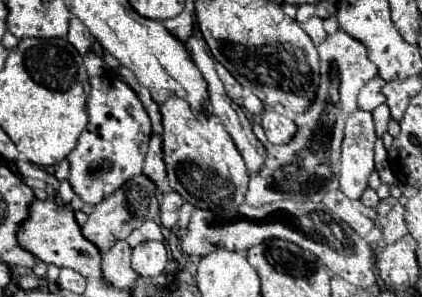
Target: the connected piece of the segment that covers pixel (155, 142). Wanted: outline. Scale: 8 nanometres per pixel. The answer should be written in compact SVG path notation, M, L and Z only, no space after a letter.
M150 135L150 139L148 139L148 151L146 151L142 173L148 175L156 183L156 187L160 187L166 181L166 171L164 171L164 163L162 163L162 149L160 149L160 137L156 137L156 135Z

